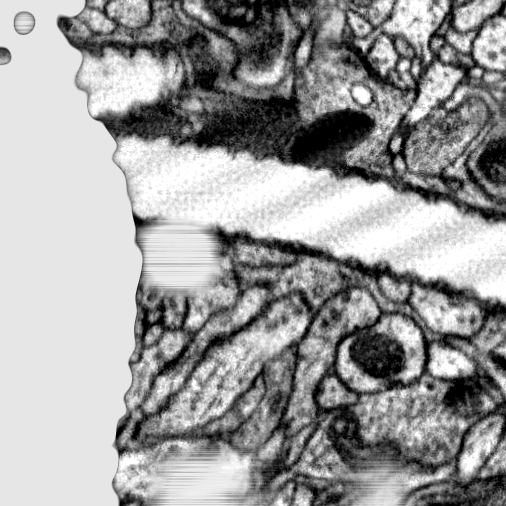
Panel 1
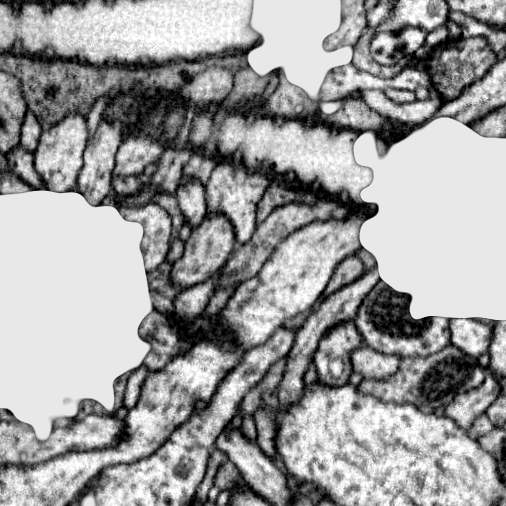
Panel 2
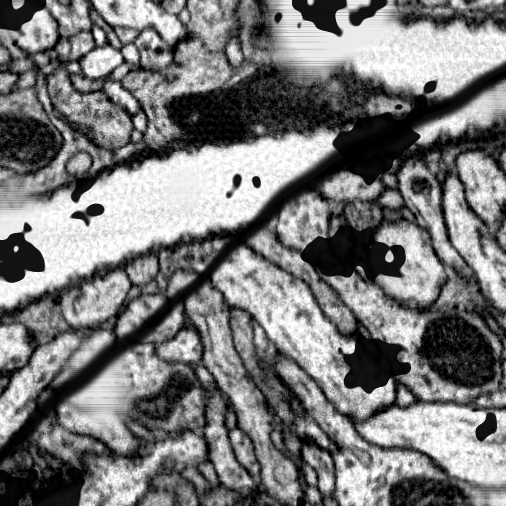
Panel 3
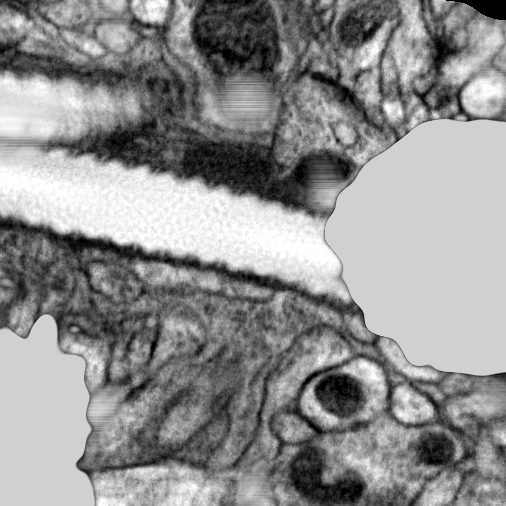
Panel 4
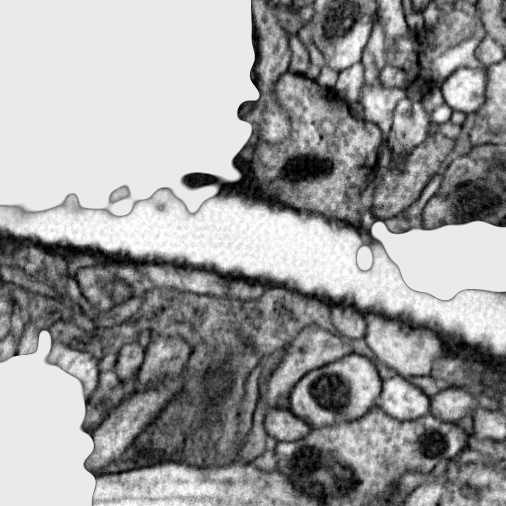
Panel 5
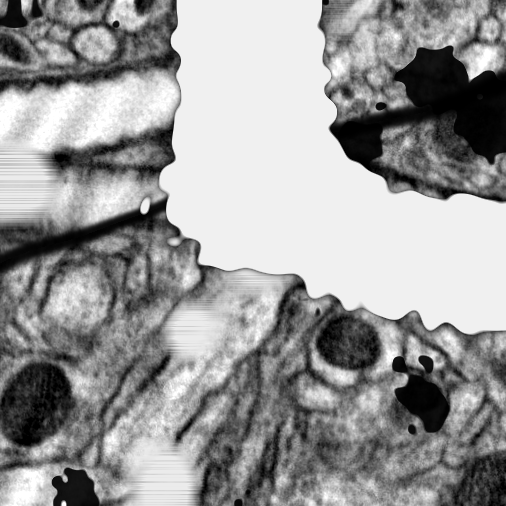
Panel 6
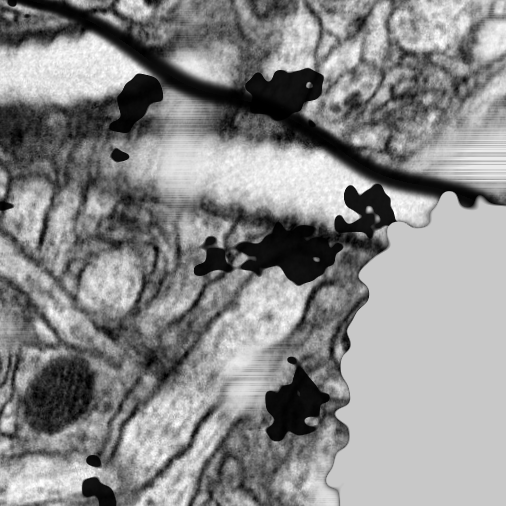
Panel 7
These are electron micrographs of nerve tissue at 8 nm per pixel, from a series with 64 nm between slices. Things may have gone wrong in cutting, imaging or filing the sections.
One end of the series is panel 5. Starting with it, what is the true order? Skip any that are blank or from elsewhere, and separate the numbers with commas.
5, 4, 1, 3, 6, 7, 2

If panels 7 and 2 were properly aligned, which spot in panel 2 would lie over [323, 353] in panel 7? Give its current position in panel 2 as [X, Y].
[344, 324]

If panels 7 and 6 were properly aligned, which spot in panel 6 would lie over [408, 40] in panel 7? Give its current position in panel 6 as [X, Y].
[397, 61]

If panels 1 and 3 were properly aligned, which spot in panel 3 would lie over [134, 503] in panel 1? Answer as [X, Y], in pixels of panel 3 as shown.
[393, 454]

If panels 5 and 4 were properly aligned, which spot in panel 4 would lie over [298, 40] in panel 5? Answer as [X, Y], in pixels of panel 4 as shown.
[318, 42]

